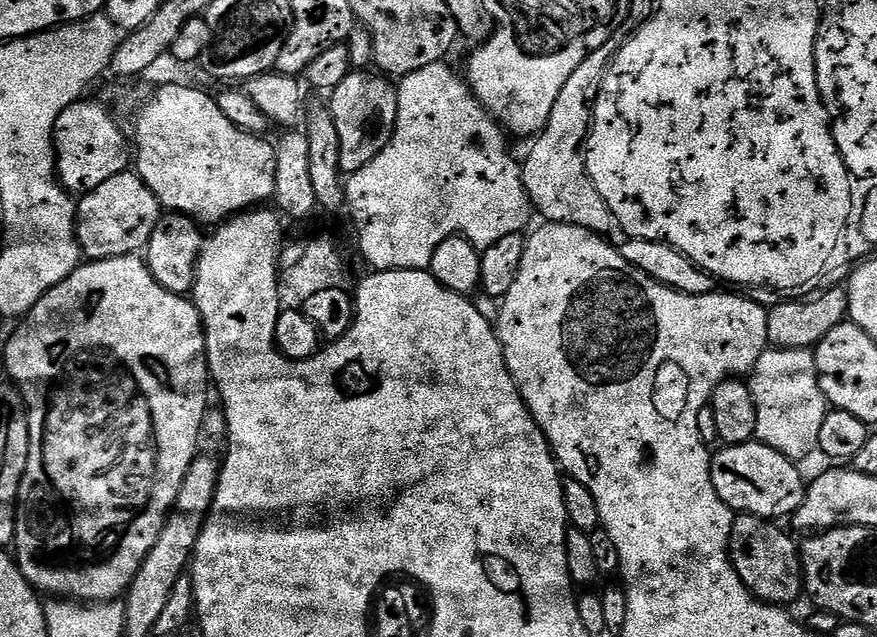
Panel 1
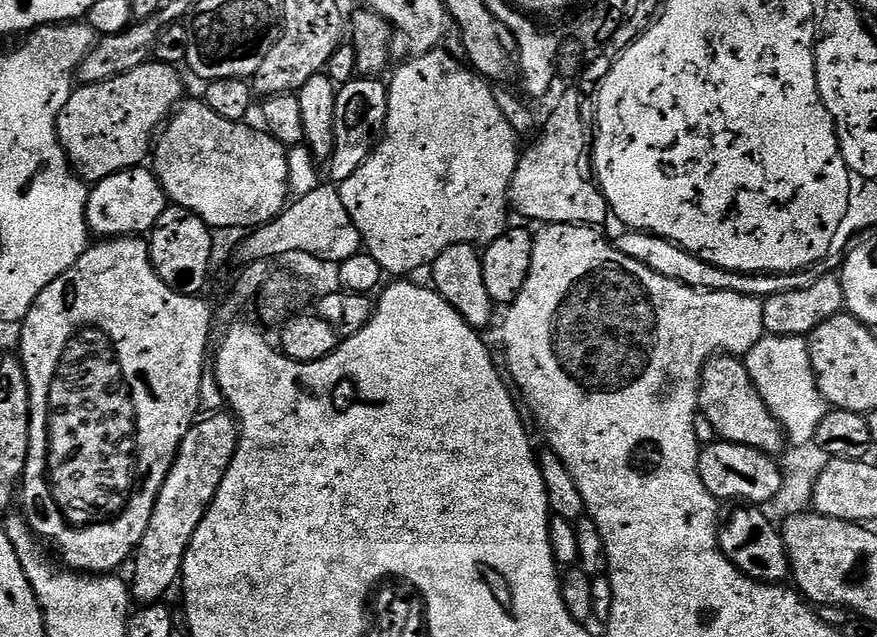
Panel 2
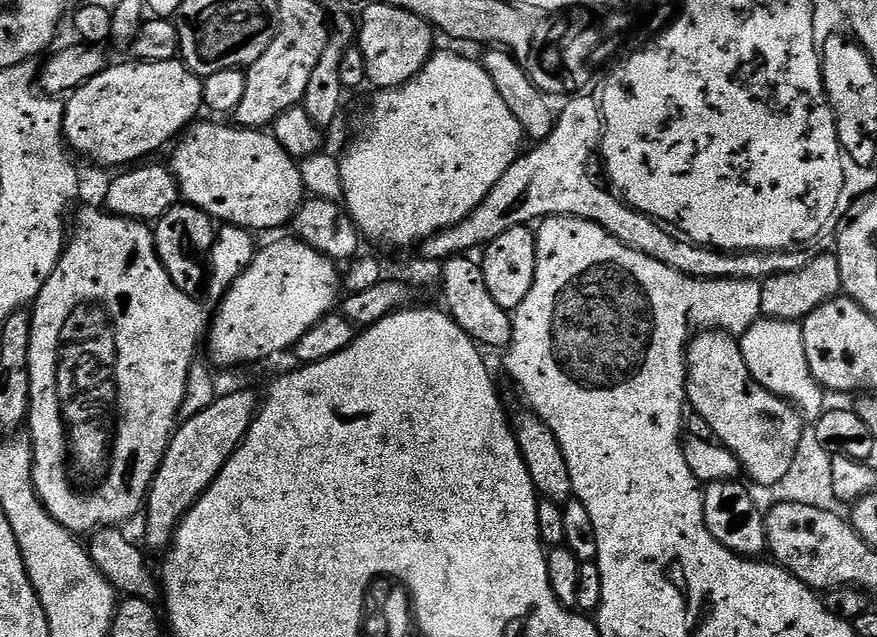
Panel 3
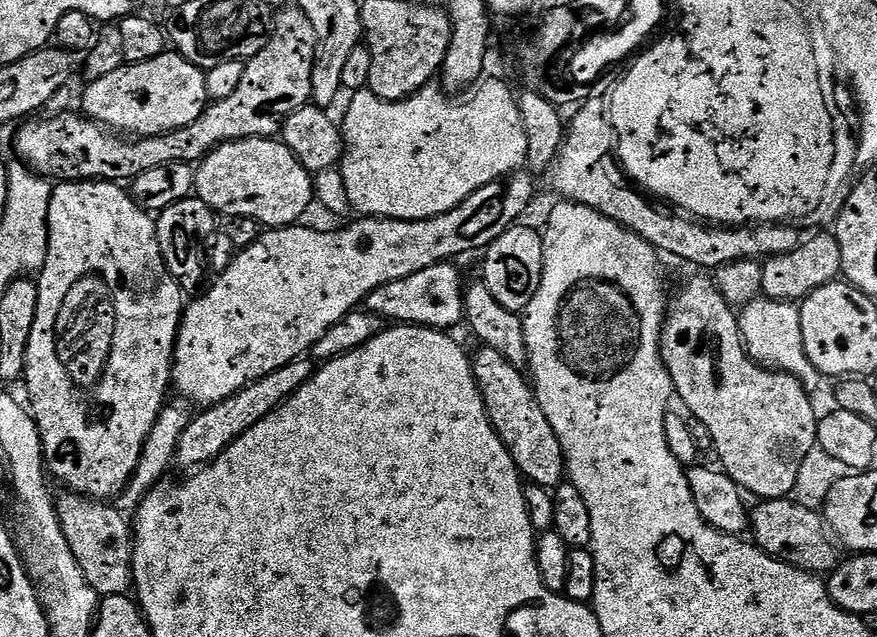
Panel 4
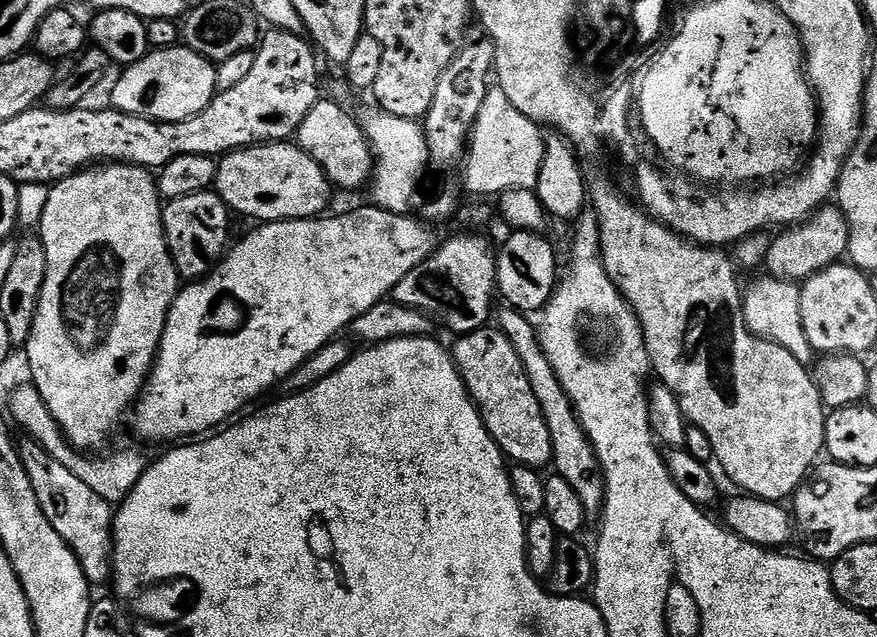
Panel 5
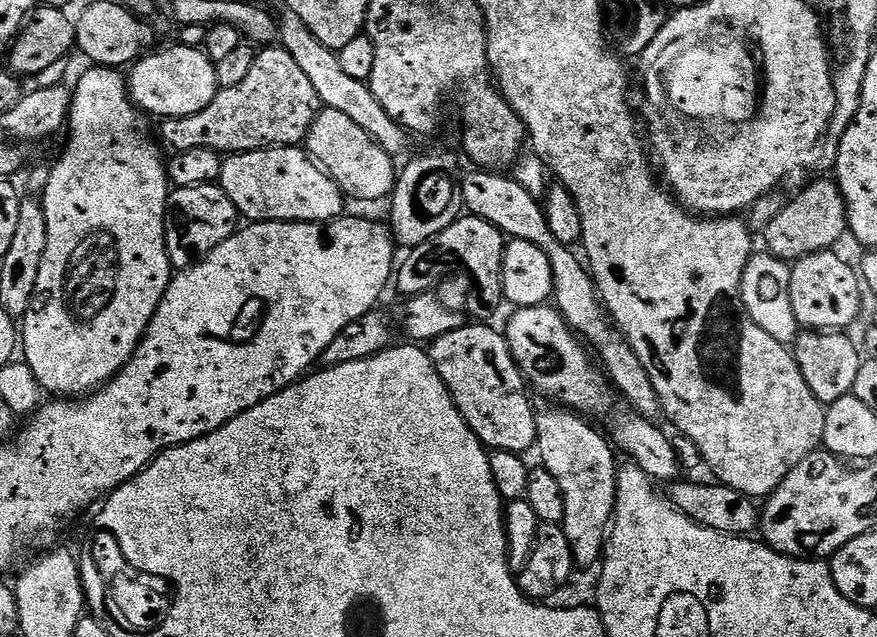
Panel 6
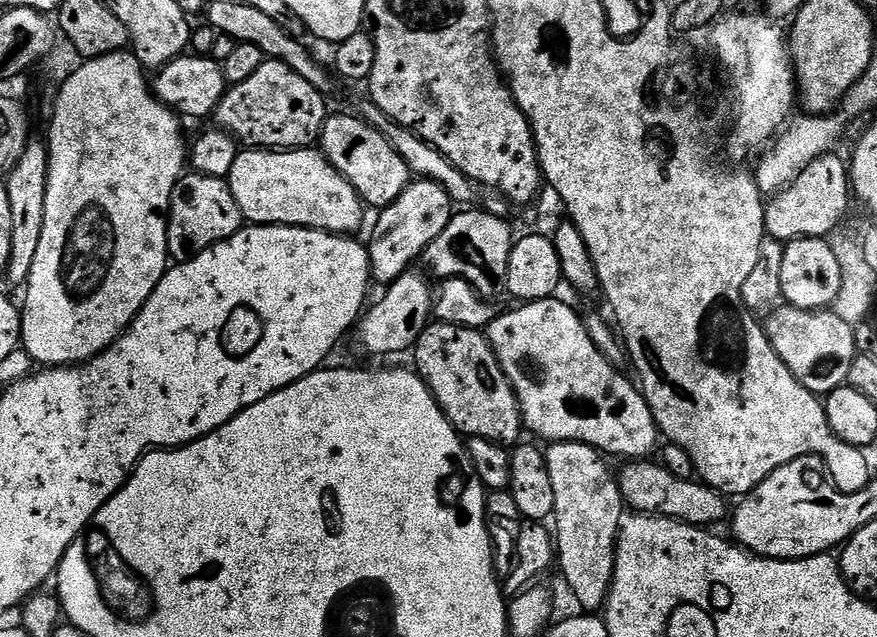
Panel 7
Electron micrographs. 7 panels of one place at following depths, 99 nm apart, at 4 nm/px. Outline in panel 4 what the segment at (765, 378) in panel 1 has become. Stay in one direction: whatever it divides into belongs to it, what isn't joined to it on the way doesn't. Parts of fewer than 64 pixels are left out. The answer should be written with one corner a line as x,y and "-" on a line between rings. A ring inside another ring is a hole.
759,296
743,305
737,320
740,336
743,338
744,346
752,360
773,371
790,373
802,382
803,388
809,394
816,393
815,391
824,383
824,377
810,362
809,356
805,352
800,309
795,303

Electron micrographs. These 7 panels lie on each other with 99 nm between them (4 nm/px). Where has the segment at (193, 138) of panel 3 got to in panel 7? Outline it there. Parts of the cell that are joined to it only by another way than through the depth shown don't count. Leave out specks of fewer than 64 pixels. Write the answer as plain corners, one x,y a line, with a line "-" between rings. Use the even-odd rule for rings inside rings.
311,147
295,150
244,150
226,178
245,221
252,224
292,224
323,232
359,233
366,205
338,174
323,152

